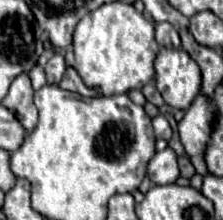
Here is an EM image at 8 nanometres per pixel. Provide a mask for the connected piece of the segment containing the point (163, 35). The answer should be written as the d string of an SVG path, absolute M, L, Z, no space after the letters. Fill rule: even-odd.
M169 22L155 24L155 40L157 40L157 44L161 48L179 48L181 46L179 34L177 34L177 30Z

